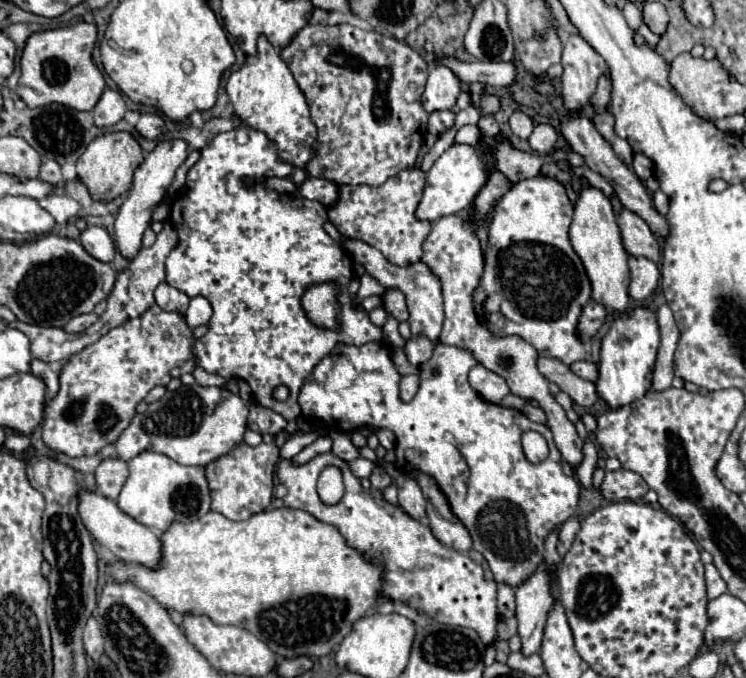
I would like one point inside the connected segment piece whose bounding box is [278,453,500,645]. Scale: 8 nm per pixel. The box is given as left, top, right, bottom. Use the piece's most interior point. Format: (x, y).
(419, 571)

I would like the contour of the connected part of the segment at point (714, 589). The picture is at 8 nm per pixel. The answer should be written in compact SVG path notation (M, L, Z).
M706 565L706 587L708 587L708 597L710 599L716 599L716 597L720 597L722 593L728 591L724 579L720 577L720 573L714 565Z

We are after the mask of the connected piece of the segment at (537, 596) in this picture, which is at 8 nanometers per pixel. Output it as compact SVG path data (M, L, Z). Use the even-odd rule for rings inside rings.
M558 527L546 539L546 551L544 551L546 565L540 567L538 573L534 573L528 581L524 581L516 589L516 619L518 619L518 635L522 639L522 649L520 651L526 657L532 655L532 653L538 653L540 643L542 643L542 631L544 631L544 625L546 625L546 615L552 607L552 595L550 595L550 589L548 589L548 579L550 579L548 571L552 571L562 561L562 557L556 551L556 543L558 543Z

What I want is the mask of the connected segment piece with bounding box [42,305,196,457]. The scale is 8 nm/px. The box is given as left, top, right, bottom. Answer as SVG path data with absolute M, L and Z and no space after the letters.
M156 305L144 315L110 329L62 365L60 391L44 407L42 441L52 451L68 457L92 457L116 443L136 415L136 405L152 387L168 385L172 377L190 373L196 367L192 345L192 329L182 315L162 311Z

